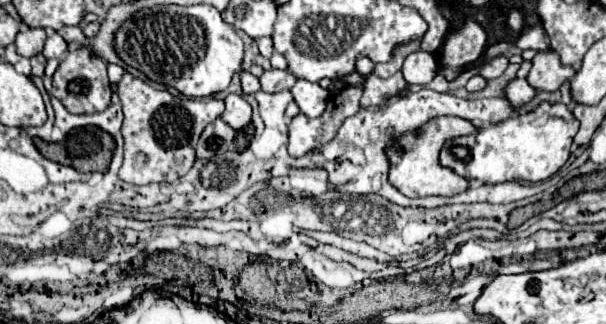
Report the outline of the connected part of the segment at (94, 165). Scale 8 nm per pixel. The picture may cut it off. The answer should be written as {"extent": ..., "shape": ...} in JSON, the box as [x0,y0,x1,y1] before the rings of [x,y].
{"extent":[34,127,116,173],"shape":[[[98,127],[74,129],[60,143],[46,143],[36,137],[34,145],[46,159],[70,165],[80,173],[106,173],[116,147],[114,137]]]}

